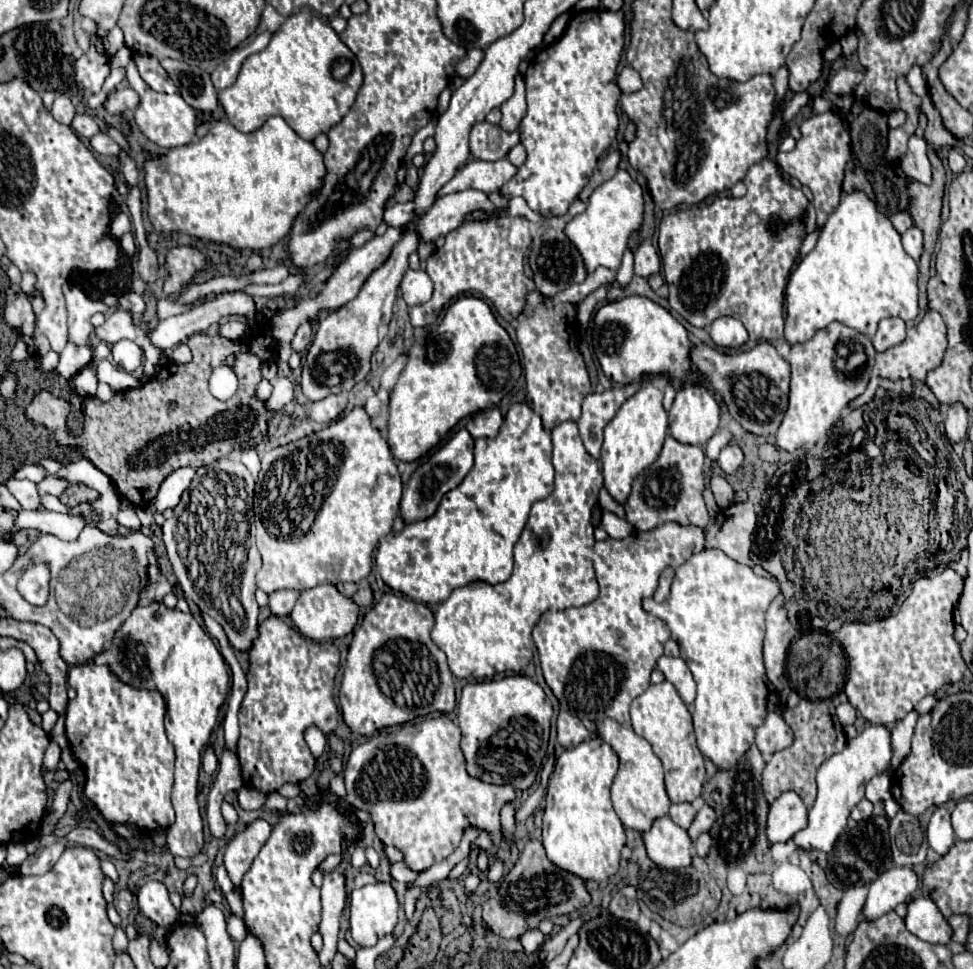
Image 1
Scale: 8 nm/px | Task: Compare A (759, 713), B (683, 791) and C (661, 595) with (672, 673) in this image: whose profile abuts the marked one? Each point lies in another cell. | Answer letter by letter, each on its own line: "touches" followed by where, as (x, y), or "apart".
A: touches (693, 678)
B: touches (678, 693)
C: apart

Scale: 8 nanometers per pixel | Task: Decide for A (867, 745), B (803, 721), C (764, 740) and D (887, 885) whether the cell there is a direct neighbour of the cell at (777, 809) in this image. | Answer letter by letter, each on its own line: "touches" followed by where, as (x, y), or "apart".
A: touches (805, 827)
B: touches (797, 794)
C: apart
D: apart

